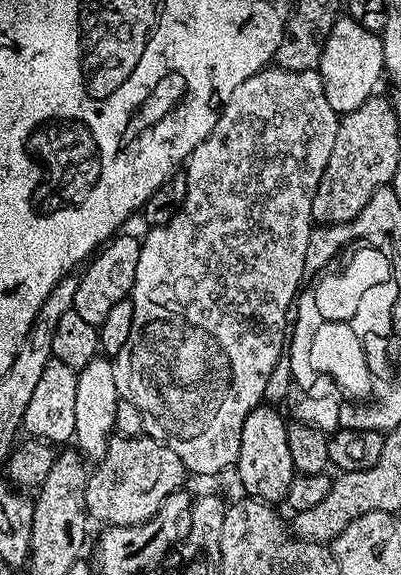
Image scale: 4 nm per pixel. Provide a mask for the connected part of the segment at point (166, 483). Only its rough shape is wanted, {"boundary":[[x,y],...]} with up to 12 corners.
{"boundary":[[112,436],[88,514],[146,525],[189,474],[149,436]]}

